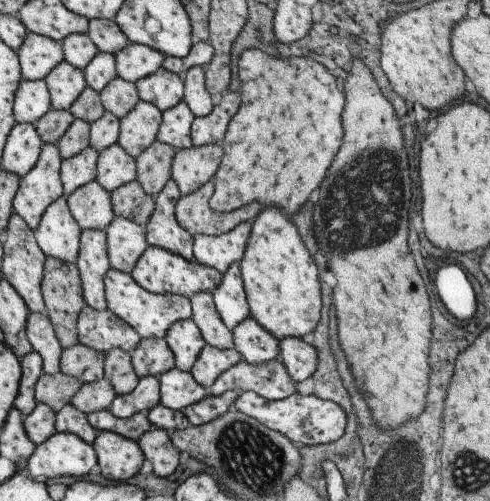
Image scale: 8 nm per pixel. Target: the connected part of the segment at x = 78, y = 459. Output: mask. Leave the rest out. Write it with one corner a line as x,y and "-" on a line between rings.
55,433
36,449
29,457
29,474
33,478
45,476
87,476
91,468
98,464
98,458
93,448
80,436
73,433

